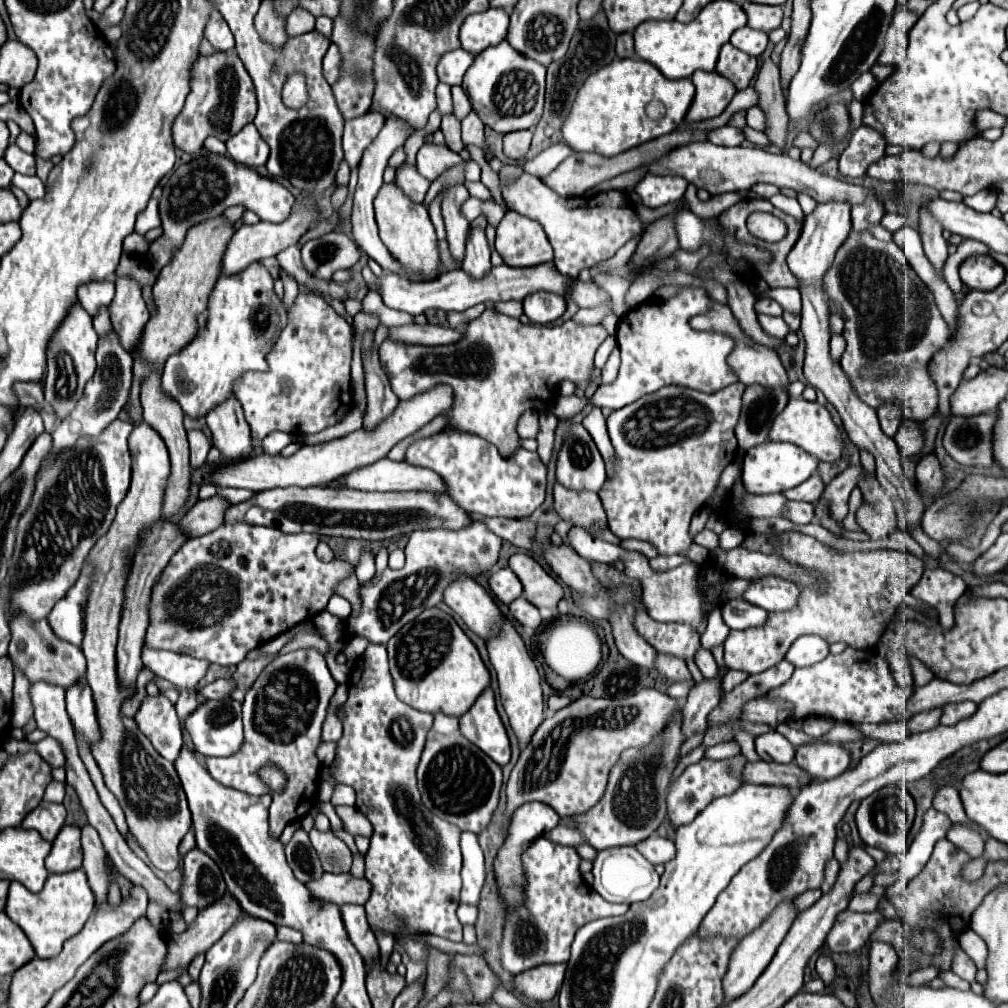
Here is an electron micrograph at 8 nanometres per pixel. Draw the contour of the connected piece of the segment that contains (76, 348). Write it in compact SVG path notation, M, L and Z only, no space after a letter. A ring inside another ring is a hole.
M76 304L48 346L48 372L44 380L44 396L46 402L54 408L58 424L72 412L72 408L76 408L76 402L84 394L84 386L96 372L96 342L98 334L92 328L92 316L80 304Z

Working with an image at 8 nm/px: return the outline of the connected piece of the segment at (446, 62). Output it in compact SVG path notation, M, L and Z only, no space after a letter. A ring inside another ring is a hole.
M462 48L446 52L440 62L438 62L438 78L444 84L456 86L462 84L462 76L466 74L466 70L470 68L470 64L474 62L474 56Z

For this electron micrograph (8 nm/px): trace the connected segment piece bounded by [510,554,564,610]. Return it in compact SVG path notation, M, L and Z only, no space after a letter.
M514 554L510 558L510 570L520 578L526 598L536 608L554 610L564 598L562 586L534 558L526 554Z

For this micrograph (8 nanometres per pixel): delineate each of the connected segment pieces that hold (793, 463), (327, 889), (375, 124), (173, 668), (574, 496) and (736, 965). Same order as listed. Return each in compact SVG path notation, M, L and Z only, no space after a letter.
M764 442L746 452L742 484L750 494L778 494L802 484L816 470L818 470L818 460L812 454L804 452L802 448L796 448L794 444L788 442L768 442L768 444Z
M322 874L318 880L306 884L310 896L318 904L364 904L370 896L372 886L366 878L358 880L352 874Z
M366 112L364 116L356 116L344 126L344 156L350 168L356 168L370 140L378 136L384 126L384 116L378 112Z
M142 648L142 660L148 670L168 680L180 692L180 698L176 702L176 712L184 726L184 718L198 706L196 686L210 668L208 660L196 660L194 656L184 656L166 650L148 650L148 648Z
M556 482L554 486L554 508L560 518L570 520L574 526L588 528L588 524L606 524L606 514L598 494L594 492L570 492Z
M792 902L780 904L780 906L772 912L772 916L770 916L760 928L756 928L750 936L746 936L746 938L734 948L734 952L732 952L732 956L730 956L728 970L726 970L724 980L722 980L722 986L724 986L724 1004L728 1004L728 1002L740 998L742 994L746 994L746 992L754 986L756 978L760 978L760 974L766 970L766 966L770 964L772 956L776 954L776 950L778 950L780 942L784 940L788 928L792 926L794 918L796 918L794 904L792 904Z

